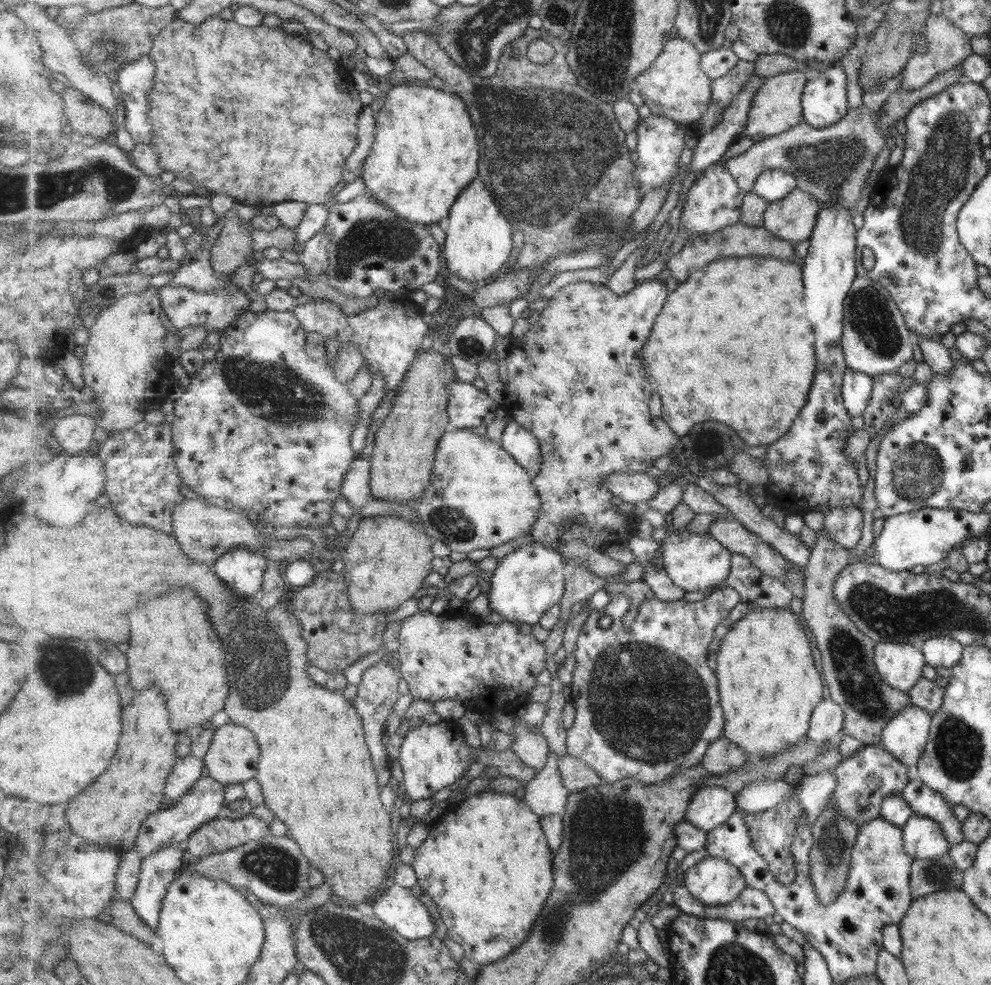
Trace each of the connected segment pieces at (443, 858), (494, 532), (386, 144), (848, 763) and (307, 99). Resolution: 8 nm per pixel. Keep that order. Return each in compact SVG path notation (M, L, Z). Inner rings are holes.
M486 790L453 805L441 820L429 827L429 837L414 852L411 866L416 870L418 885L436 903L448 929L447 937L460 944L464 955L482 967L507 958L528 940L553 890L553 852L539 816L515 793Z
M450 428L440 440L437 461L433 469L432 482L415 510L419 514L419 518L421 518L427 534L434 540L443 540L443 542L446 542L455 552L468 553L471 552L471 550L479 550L479 548L495 548L495 546L507 544L511 542L511 540L515 540L515 538L521 538L526 536L526 534L532 534L533 527L536 525L542 509L542 500L539 492L537 492L535 486L533 486L532 478L533 477L528 474L528 470L524 466L521 466L520 463L513 458L513 455L509 454L509 451L504 449L501 442L498 443L490 440L486 435L481 436L469 429Z
M416 83L411 85L401 85L392 88L388 88L387 97L384 105L377 110L375 115L376 120L376 133L375 133L375 144L371 148L369 156L365 159L362 169L362 180L366 185L366 190L373 194L373 201L375 204L385 206L394 210L401 218L410 220L411 222L419 222L421 224L437 224L439 220L447 218L450 215L450 210L455 204L457 197L464 191L467 184L471 184L473 180L479 177L479 150L480 140L476 131L476 126L472 121L472 115L469 114L468 106L465 104L464 99L456 93L451 93L448 90L440 90L428 86L428 84Z
M864 745L849 756L842 758L832 769L832 773L837 783L828 801L837 813L841 812L841 817L853 820L853 825L859 827L879 817L881 801L886 796L899 795L913 775L913 770L901 764L881 746Z
M215 16L205 20L199 26L193 23L186 22L178 18L175 22L171 22L169 26L162 28L161 34L155 39L152 51L150 52L150 57L153 59L154 66L156 66L156 77L154 80L153 90L148 94L149 104L151 104L151 110L148 112L150 116L151 124L153 125L152 133L154 134L154 151L156 152L158 159L158 165L167 172L172 172L175 174L175 178L187 178L190 180L197 188L206 189L209 193L215 192L217 194L227 194L236 198L241 203L246 203L247 205L254 206L256 208L260 205L276 205L277 203L282 203L285 201L299 201L309 204L325 204L331 198L334 197L334 193L343 185L343 169L346 164L346 160L351 156L351 153L357 148L359 144L358 138L358 122L361 111L364 105L359 100L359 89L355 84L352 70L347 67L342 66L339 60L333 60L327 51L319 50L319 48L314 48L310 42L303 41L292 34L289 34L282 26L275 25L269 27L266 25L248 27L241 26L234 22L234 20L223 20L219 16Z

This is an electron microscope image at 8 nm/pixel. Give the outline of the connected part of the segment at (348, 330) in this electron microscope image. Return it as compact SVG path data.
M409 296L403 298L381 298L378 304L357 314L345 314L344 310L331 300L302 299L292 310L308 332L321 332L326 339L338 338L340 345L353 343L360 351L370 373L383 375L385 395L396 396L403 386L409 368L417 358L417 352L430 333L430 324L421 317L422 306Z

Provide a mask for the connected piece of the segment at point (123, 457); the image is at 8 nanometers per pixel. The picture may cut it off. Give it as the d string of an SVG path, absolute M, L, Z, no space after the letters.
M170 418L165 423L141 422L133 428L111 433L100 443L97 453L104 462L110 506L135 526L149 526L172 534L174 508L186 499L181 493L185 485L176 465L175 452Z

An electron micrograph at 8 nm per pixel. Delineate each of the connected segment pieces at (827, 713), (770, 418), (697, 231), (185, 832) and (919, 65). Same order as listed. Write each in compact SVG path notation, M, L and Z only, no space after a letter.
M826 698L819 702L813 711L806 736L816 741L836 740L842 734L842 722L840 706Z
M753 255L750 257L727 257L710 262L689 276L689 280L677 286L668 296L664 308L657 317L651 337L643 347L643 366L649 374L651 388L657 390L662 401L661 418L669 425L675 434L684 437L689 430L703 420L723 420L723 424L737 430L737 434L747 440L749 446L770 445L780 440L792 429L793 423L800 417L803 406L808 405L809 393L812 391L813 378L817 370L815 358L815 334L813 326L807 320L805 308L804 268L799 262L773 257Z
M715 163L701 170L696 175L694 185L686 193L686 200L681 210L679 227L685 227L689 240L697 235L714 233L737 223L741 223L742 204L746 192L741 190L736 178L725 164Z
M211 776L203 777L195 783L195 786L185 796L169 803L155 814L151 814L145 820L144 825L141 826L135 847L139 858L141 858L141 863L147 856L155 854L161 848L169 848L169 846L183 847L199 828L218 819L225 802L225 787L222 782Z
M929 14L925 21L923 30L924 40L926 40L926 49L922 53L913 53L905 63L901 70L901 90L913 90L921 88L926 82L929 82L939 73L943 73L946 69L955 67L966 56L969 56L971 47L969 46L969 38L953 26L947 18L942 14Z

